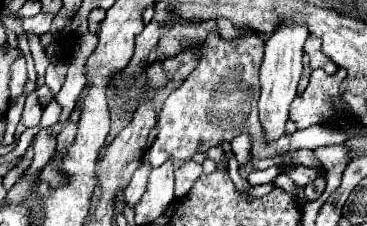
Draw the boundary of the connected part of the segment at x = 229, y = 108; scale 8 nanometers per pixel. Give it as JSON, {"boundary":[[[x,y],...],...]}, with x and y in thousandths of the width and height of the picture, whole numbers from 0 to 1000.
{"boundary":[[[649,124],[654,168],[621,177],[594,142],[578,177],[561,177],[556,239],[540,292],[507,336],[507,354],[474,389],[447,442],[431,504],[431,593],[420,637],[403,664],[403,708],[414,735],[447,726],[458,699],[480,717],[518,708],[534,673],[561,673],[578,646],[594,646],[610,619],[632,619],[654,575],[687,602],[687,681],[692,699],[747,699],[812,655],[866,655],[937,637],[943,584],[905,575],[899,558],[850,558],[834,575],[807,575],[801,593],[774,593],[752,637],[719,619],[719,566],[708,566],[698,442],[708,434],[703,310],[719,230],[719,177],[676,124]]]}

